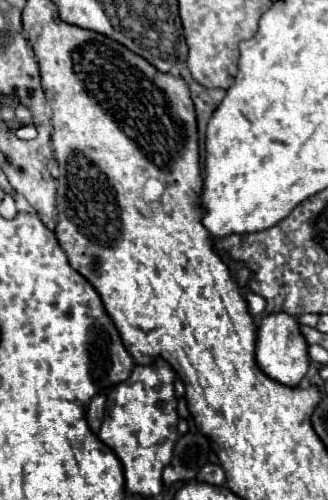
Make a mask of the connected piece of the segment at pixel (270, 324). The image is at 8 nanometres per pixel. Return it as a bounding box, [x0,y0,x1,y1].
[257,313,309,385]

